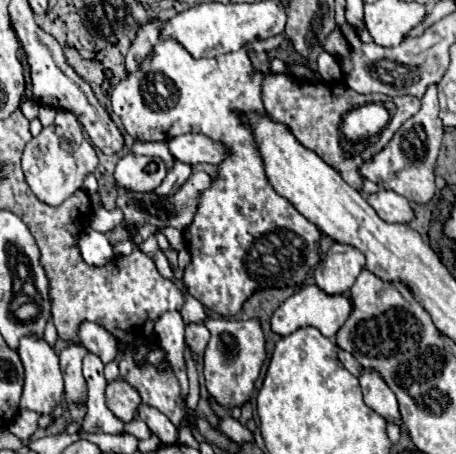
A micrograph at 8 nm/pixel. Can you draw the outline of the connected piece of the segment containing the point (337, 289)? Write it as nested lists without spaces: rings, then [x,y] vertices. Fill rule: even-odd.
[[[334,244],[314,270],[316,286],[326,294],[346,294],[364,270],[364,254],[346,244]]]

